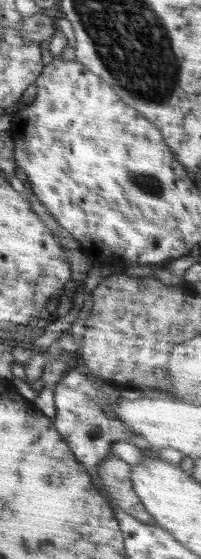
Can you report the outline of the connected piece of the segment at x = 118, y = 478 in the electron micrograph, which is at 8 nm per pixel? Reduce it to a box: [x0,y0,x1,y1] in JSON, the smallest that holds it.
[97,456,156,525]

